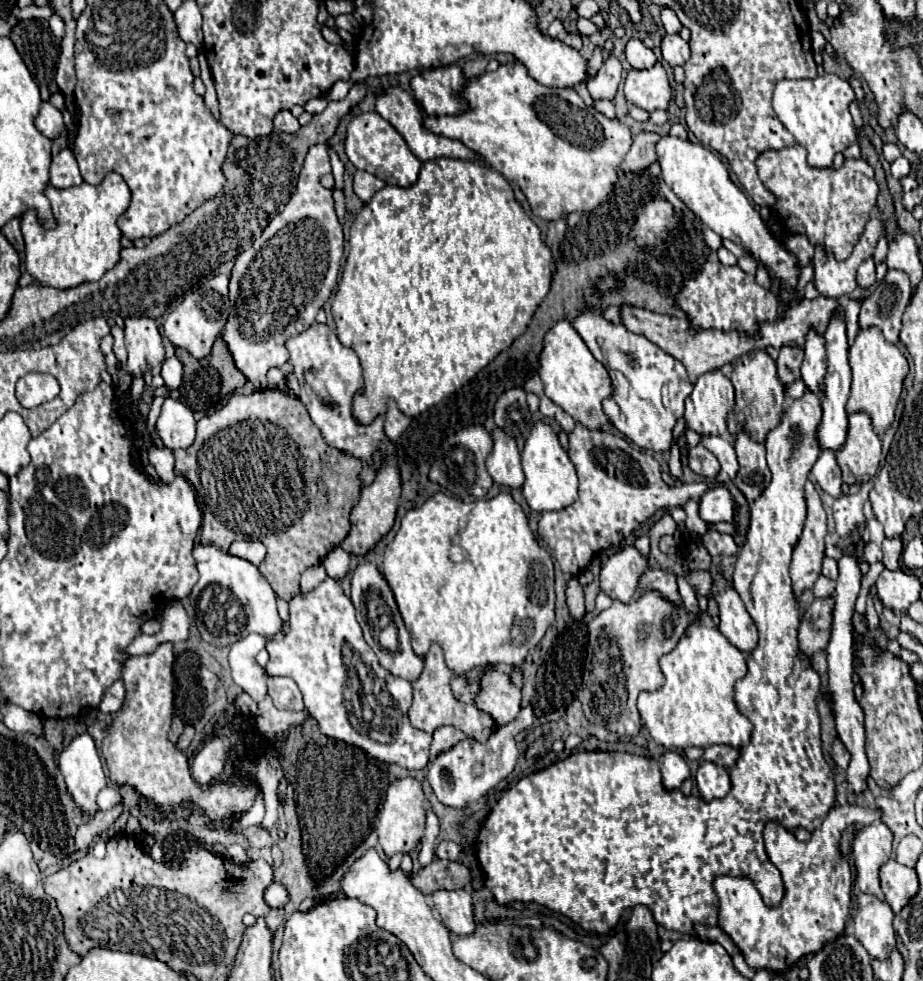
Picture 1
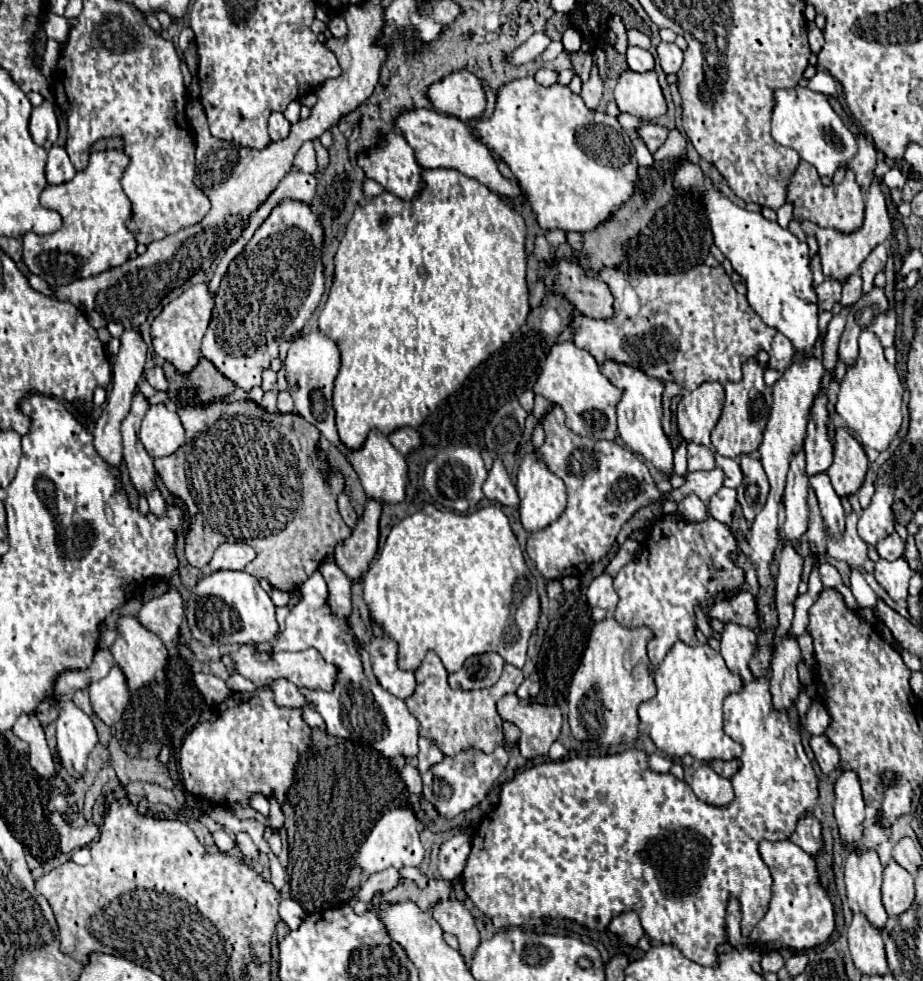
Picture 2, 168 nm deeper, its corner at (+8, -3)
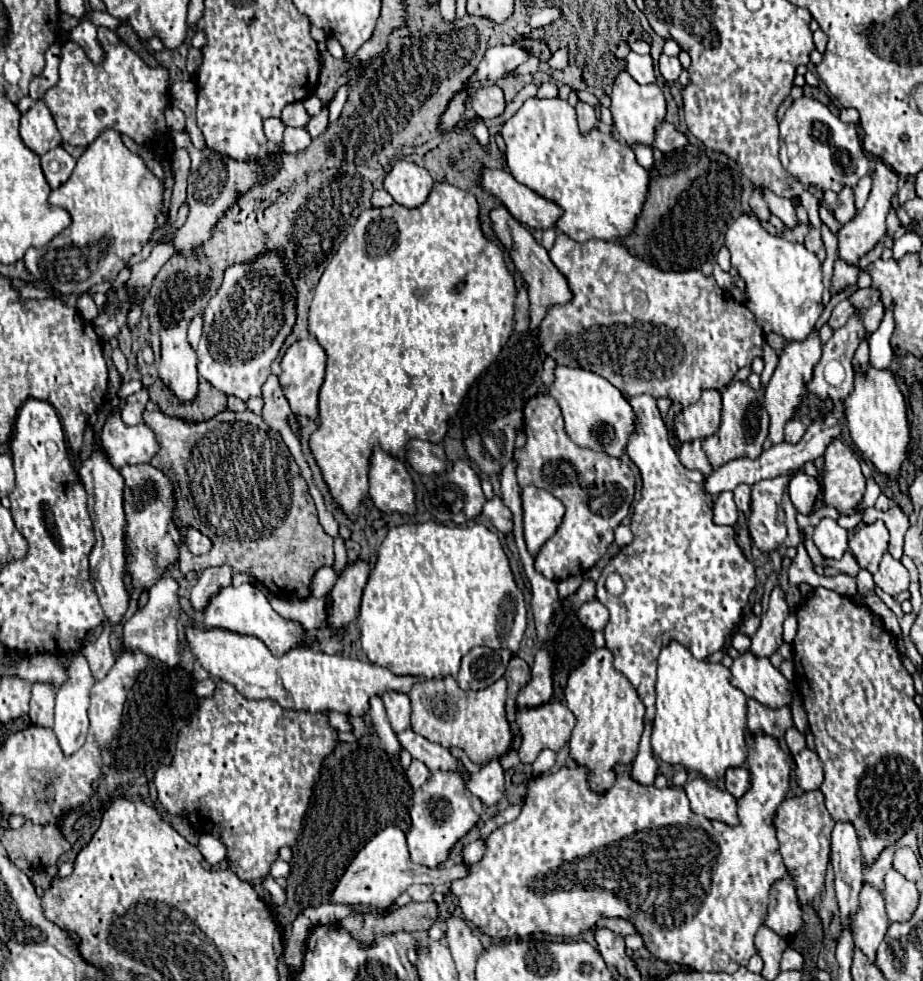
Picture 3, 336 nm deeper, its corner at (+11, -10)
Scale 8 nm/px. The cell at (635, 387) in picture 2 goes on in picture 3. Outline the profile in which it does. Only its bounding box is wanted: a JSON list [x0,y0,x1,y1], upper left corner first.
[597,394,757,784]

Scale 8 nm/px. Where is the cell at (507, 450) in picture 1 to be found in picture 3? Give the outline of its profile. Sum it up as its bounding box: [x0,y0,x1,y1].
[483,496,513,536]

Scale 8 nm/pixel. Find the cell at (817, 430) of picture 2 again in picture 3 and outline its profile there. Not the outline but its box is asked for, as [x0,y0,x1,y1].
[789,472,819,516]

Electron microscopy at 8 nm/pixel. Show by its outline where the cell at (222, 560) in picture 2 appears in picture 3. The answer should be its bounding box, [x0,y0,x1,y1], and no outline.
[191,566,231,610]

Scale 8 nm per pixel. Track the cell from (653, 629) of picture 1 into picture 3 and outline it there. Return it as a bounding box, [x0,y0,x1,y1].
[565,648,645,794]

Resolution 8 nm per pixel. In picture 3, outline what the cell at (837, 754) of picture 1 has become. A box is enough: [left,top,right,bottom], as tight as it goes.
[795,748,823,790]

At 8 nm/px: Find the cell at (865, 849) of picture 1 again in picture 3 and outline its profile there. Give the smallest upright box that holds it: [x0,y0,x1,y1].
[853,884,889,962]

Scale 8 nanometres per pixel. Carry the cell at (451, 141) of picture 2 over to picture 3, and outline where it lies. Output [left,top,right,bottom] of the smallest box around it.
[483,170,561,230]

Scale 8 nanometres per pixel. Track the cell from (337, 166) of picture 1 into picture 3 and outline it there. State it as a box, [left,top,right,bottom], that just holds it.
[329,85,349,124]

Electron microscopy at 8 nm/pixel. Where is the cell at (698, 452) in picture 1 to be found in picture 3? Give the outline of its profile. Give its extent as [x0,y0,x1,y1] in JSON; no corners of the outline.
[679,440,713,476]

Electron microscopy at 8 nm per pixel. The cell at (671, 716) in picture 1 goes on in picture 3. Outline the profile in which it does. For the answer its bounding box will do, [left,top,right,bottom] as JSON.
[651,642,747,780]

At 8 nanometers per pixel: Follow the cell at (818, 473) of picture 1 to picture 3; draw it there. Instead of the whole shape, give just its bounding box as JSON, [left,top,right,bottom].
[813,518,847,560]

